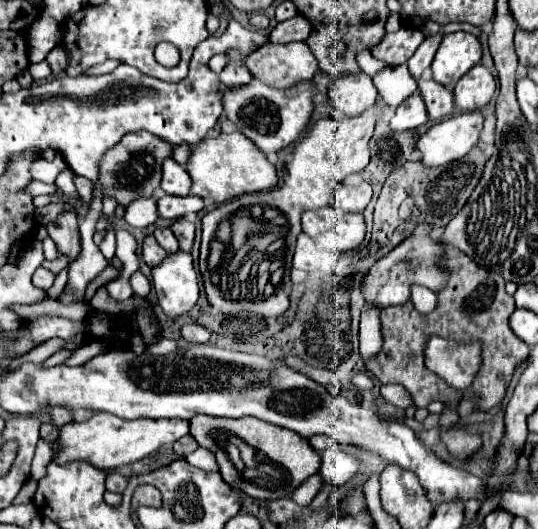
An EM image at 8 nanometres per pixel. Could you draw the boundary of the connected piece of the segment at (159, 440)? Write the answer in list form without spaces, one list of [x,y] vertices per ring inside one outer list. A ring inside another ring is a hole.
[[[94,413],[90,419],[86,419],[82,423],[70,421],[70,423],[60,427],[60,435],[56,439],[60,449],[54,451],[52,461],[58,463],[58,465],[66,465],[70,461],[86,461],[86,463],[90,463],[92,467],[96,467],[100,471],[108,471],[108,469],[116,469],[116,467],[140,461],[140,459],[156,453],[164,445],[172,445],[176,439],[184,437],[188,431],[190,431],[190,425],[188,425],[186,419],[136,419],[136,421],[120,421],[118,417],[112,417],[108,413]]]

